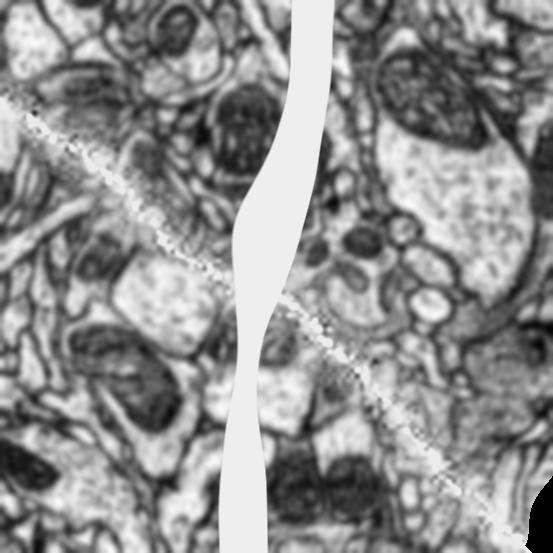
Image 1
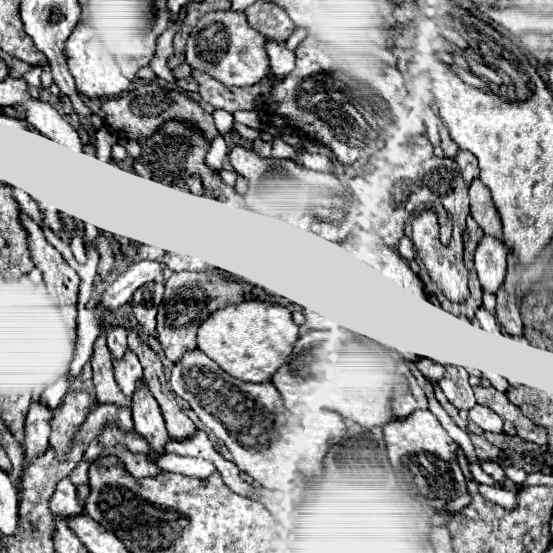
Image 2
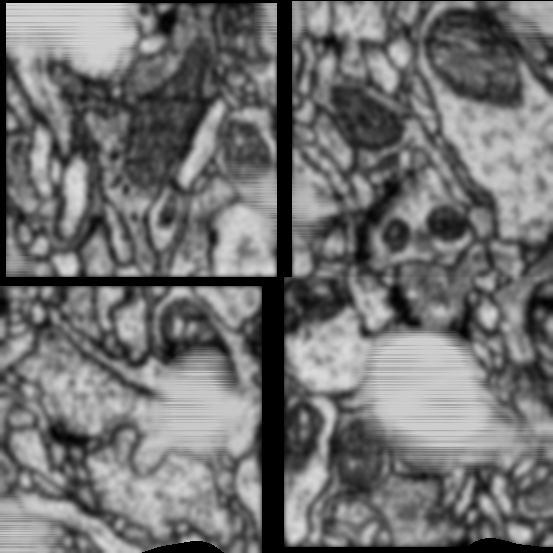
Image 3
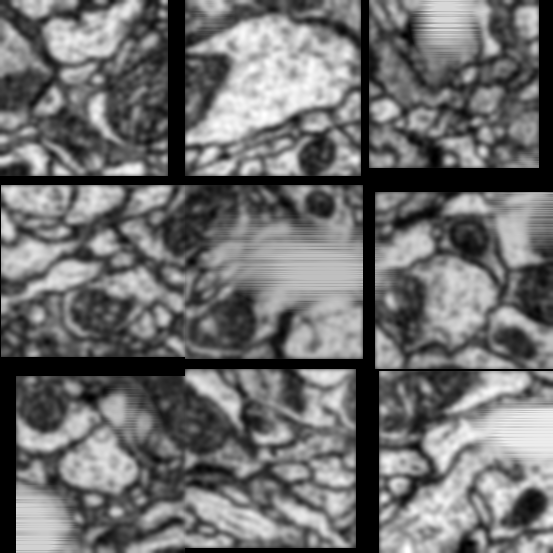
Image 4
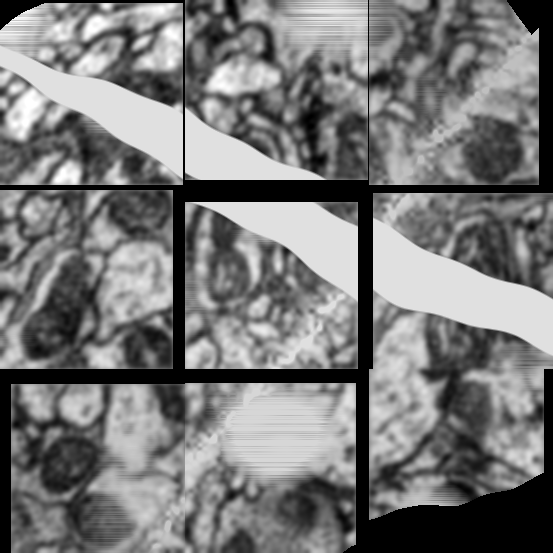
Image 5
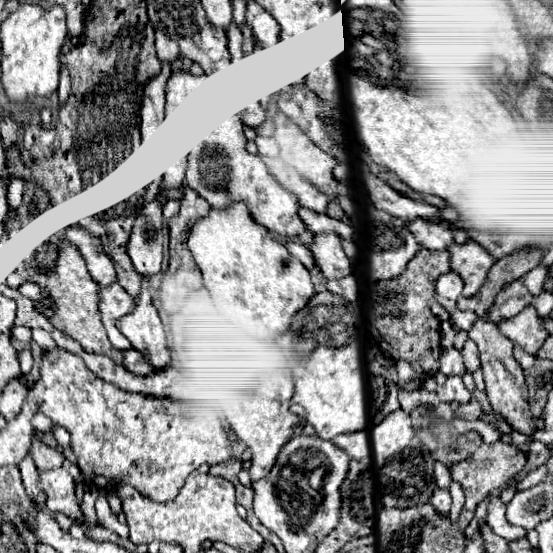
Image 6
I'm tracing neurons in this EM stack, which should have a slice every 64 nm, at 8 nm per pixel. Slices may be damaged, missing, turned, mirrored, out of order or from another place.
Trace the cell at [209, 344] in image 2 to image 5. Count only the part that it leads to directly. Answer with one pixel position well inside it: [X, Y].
[143, 278]

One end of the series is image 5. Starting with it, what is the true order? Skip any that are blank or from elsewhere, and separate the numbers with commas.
5, 2, 1, 4, 3, 6

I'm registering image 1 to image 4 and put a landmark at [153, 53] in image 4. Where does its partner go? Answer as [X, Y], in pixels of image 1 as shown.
[473, 81]

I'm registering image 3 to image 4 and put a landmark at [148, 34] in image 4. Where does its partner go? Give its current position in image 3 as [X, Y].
[537, 42]

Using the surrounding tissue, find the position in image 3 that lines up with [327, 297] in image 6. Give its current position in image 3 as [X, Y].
[322, 273]

